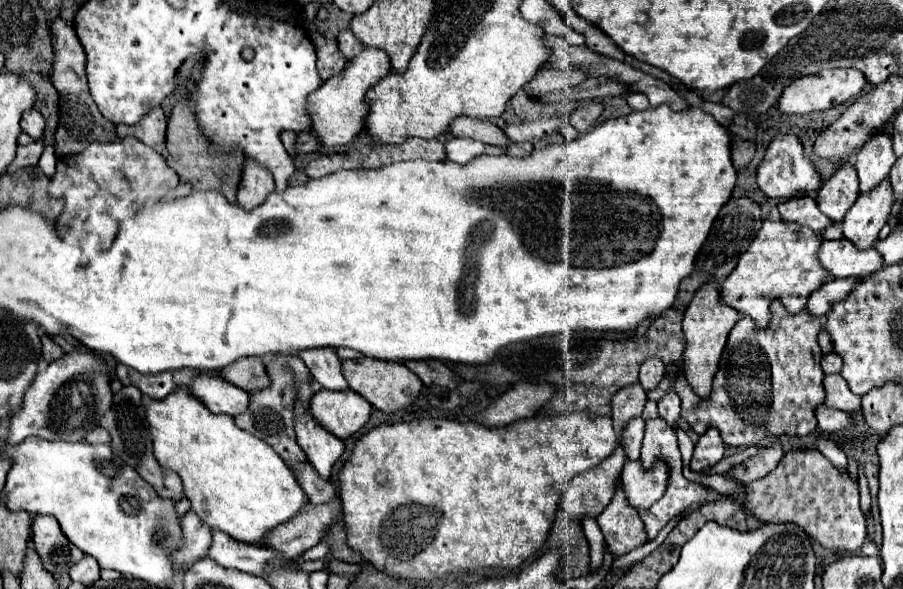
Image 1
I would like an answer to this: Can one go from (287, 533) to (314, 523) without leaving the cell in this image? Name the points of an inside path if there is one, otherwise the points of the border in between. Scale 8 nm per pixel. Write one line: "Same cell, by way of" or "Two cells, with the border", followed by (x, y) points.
Same cell, by way of (303, 521)

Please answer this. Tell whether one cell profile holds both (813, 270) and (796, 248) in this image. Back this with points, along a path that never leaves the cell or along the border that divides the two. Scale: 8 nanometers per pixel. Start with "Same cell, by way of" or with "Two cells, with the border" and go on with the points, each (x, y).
Same cell, by way of (814, 269)

